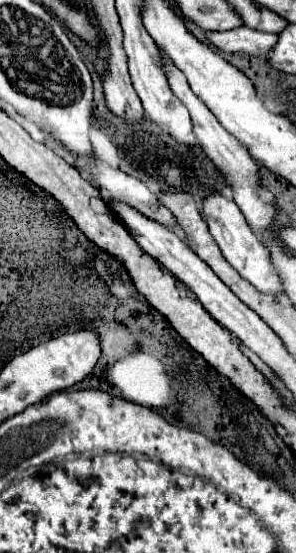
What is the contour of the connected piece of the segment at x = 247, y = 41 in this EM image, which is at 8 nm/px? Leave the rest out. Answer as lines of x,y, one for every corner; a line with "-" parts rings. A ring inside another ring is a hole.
243,25
231,31
207,31
207,39
225,53
243,53
257,57
265,57
277,43
275,33
263,33

